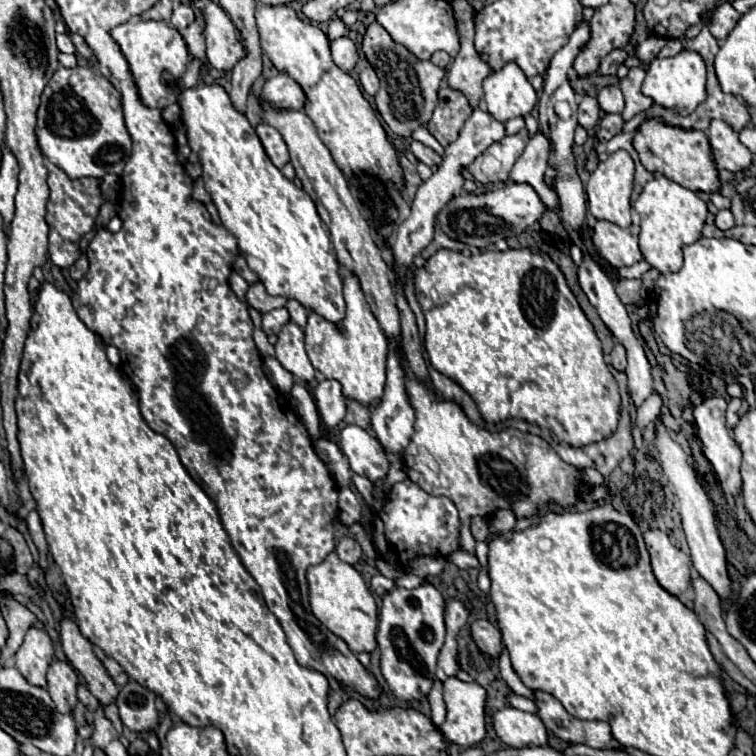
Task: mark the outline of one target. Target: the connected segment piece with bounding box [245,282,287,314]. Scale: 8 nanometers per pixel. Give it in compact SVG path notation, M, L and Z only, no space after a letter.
M255 282L249 286L247 294L245 294L245 300L251 308L255 308L257 312L265 314L265 312L271 312L275 308L285 308L287 306L287 300L285 298L273 298L265 292L265 286L261 282Z

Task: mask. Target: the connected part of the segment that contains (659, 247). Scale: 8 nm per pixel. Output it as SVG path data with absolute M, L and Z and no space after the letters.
M655 174L655 178L643 186L633 208L641 216L639 246L643 258L663 274L677 272L683 266L683 248L701 238L701 228L709 214L707 204L695 192L675 184L663 174Z

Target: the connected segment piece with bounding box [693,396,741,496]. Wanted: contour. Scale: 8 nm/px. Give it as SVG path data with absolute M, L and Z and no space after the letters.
M713 396L699 406L693 406L693 416L695 416L695 426L697 426L697 436L703 442L703 454L707 456L713 470L717 472L725 496L735 496L741 490L741 476L739 476L741 448L733 438L733 430L725 422L725 408L727 408L727 402L721 396Z

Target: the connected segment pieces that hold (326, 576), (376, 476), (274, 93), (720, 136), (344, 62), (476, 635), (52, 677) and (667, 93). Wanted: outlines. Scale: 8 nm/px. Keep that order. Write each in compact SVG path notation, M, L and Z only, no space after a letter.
M331 552L321 564L309 568L307 580L309 602L317 620L325 624L335 636L345 640L351 652L373 652L377 648L377 604L361 574L351 564L339 560L335 552Z
M345 424L339 432L339 446L355 474L365 474L371 482L379 482L387 474L389 458L385 450L381 450L381 444L363 428Z
M277 74L275 78L265 82L261 100L279 108L293 108L293 110L301 110L307 102L301 86L287 74Z
M713 120L707 130L707 136L717 168L729 172L741 172L751 166L753 154L745 144L741 144L739 134L727 122Z
M347 36L331 42L331 56L333 56L333 62L343 70L343 72L351 72L359 60L359 54L357 54L357 46L353 40L349 40Z
M475 620L471 624L471 636L475 644L481 648L481 652L499 658L503 652L503 642L501 642L501 632L497 630L495 624L489 620Z
M53 662L47 672L47 688L57 710L61 714L71 714L77 706L77 674L67 662Z
M683 50L677 56L651 62L651 68L647 70L647 78L643 82L643 94L653 98L655 104L675 110L679 116L689 116L699 104L707 100L705 82L707 82L707 72L703 58L697 52Z

